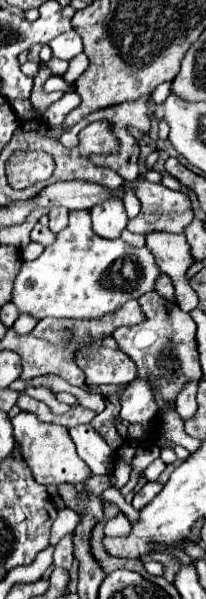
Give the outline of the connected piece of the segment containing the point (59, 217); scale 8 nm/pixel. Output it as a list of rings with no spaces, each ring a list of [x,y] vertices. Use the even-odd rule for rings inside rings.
[[[56,208],[56,210],[52,210],[48,216],[50,216],[50,224],[48,224],[48,228],[52,230],[52,232],[60,232],[60,230],[64,230],[66,226],[68,226],[68,210],[60,210],[60,208]]]

